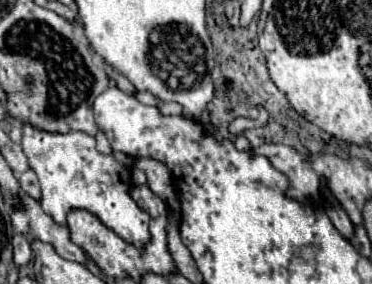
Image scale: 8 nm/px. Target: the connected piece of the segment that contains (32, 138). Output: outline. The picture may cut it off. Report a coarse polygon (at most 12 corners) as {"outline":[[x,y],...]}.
{"outline":[[24,124],[42,210],[88,210],[136,248],[150,214],[126,164],[84,132]]}

